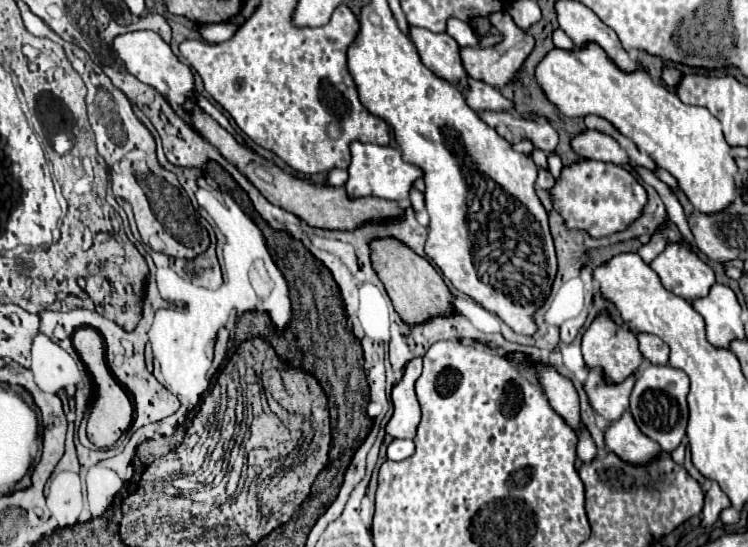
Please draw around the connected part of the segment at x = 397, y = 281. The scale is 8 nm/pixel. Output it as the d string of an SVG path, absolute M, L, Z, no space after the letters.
M389 238L389 240L379 240L371 244L373 254L375 254L375 270L381 278L381 282L387 288L389 298L393 300L395 310L399 312L401 320L409 326L417 326L423 322L429 322L431 318L437 316L451 316L455 314L455 304L453 304L453 292L445 284L443 276L419 254L403 246L401 242Z

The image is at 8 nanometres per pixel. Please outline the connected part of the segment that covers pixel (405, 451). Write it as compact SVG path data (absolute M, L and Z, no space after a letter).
M393 440L387 448L387 456L389 456L389 460L399 462L399 460L409 458L413 454L413 450L415 450L413 440Z

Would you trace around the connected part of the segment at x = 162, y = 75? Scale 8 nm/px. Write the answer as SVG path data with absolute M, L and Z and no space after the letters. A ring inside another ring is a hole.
M143 30L143 32L129 32L129 34L123 34L123 36L117 36L113 40L113 48L115 52L119 54L119 58L125 62L125 68L137 76L141 82L157 88L167 100L169 104L173 106L173 110L177 114L181 114L187 122L187 110L185 110L185 102L191 100L195 102L197 98L197 90L195 90L195 76L193 76L193 70L183 64L169 48L167 42L161 40L161 36L157 32L149 32L149 30Z

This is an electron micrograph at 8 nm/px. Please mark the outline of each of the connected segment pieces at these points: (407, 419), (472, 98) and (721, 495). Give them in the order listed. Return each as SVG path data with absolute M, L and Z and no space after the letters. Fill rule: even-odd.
M413 358L407 364L405 376L393 388L393 404L395 412L389 420L385 431L391 438L415 438L417 426L421 422L421 406L415 394L415 382L421 376L421 358Z
M471 78L471 90L463 90L467 104L475 110L475 112L509 112L515 110L515 104L511 100L507 100L499 90L495 90L493 86L487 86L485 82L473 80Z
M713 482L711 488L705 494L705 506L703 506L703 512L701 512L701 526L703 528L713 526L719 520L721 510L725 510L727 506L731 506L727 494L723 490L719 490L717 482Z

